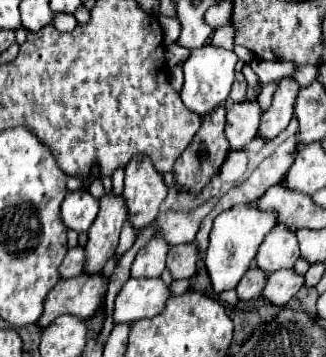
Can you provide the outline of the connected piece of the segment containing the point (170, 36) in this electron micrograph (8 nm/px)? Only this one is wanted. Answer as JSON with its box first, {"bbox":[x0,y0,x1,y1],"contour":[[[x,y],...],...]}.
{"bbox":[160,17,180,45],"contour":[[[160,17],[160,25],[164,29],[164,45],[176,43],[176,37],[180,33],[180,23],[176,23],[176,19],[170,17]]]}

